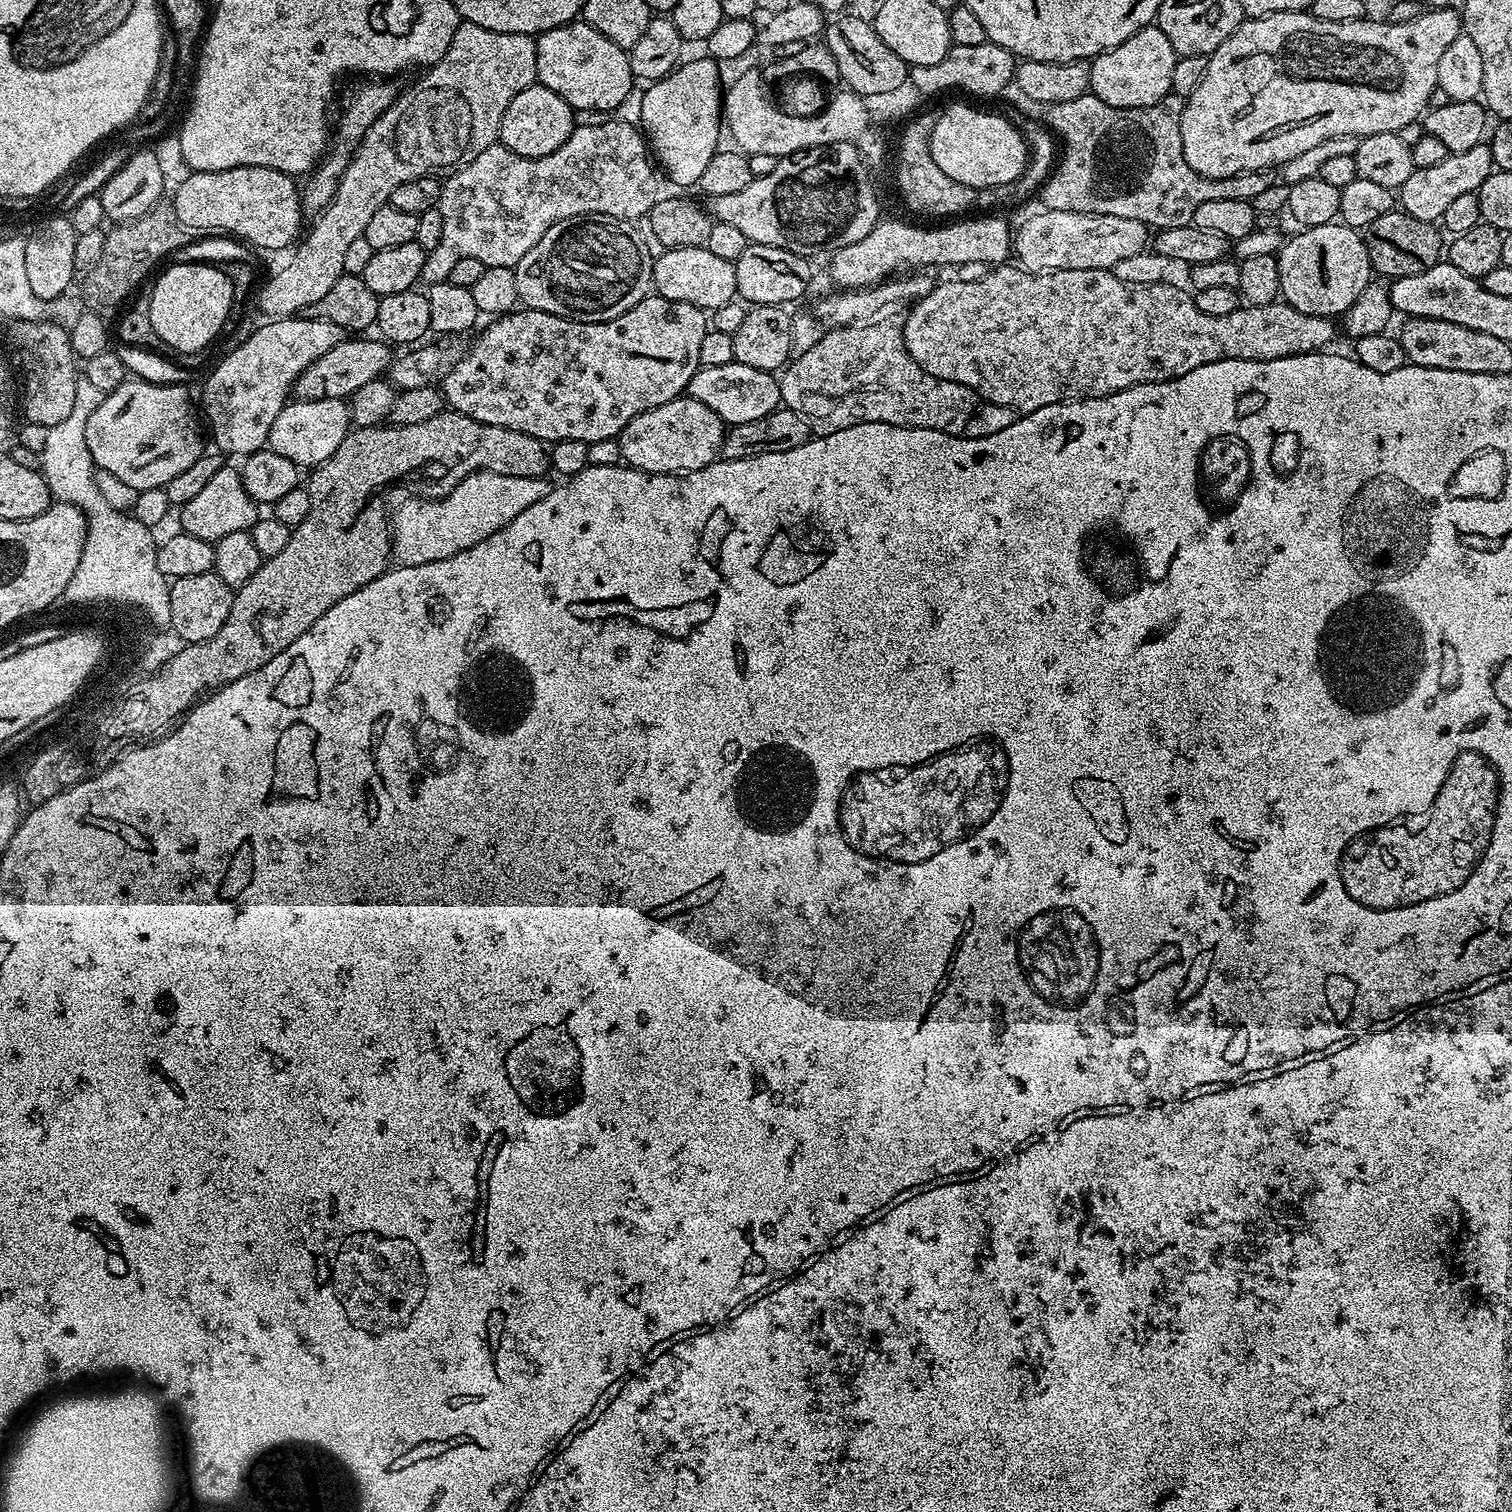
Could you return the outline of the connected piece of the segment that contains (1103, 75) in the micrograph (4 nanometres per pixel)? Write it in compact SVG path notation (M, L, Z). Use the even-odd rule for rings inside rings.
M1143 28L1091 61L1090 92L1112 107L1152 106L1171 93L1177 59L1170 38L1166 38L1160 28Z

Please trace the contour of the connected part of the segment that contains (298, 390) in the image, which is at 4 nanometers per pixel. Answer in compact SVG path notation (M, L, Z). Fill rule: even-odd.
M345 338L342 342L338 342L338 346L334 346L334 350L326 350L326 354L322 354L322 358L310 362L310 366L306 366L306 370L295 382L295 399L334 398L344 400L351 398L362 386L366 386L366 382L381 379L394 359L393 349L379 338L360 339L364 338Z

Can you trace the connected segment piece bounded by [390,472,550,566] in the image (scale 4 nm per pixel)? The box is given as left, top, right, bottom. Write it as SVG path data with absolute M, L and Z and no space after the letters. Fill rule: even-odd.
M475 472L465 478L448 496L423 498L412 505L400 504L390 523L390 552L400 566L422 566L426 562L438 562L450 558L470 546L478 546L490 534L502 530L526 506L534 506L550 490L547 479L518 478L493 472Z

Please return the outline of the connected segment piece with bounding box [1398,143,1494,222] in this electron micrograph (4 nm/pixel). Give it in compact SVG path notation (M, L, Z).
M1487 143L1465 152L1451 153L1446 162L1438 162L1438 166L1413 168L1410 178L1406 178L1406 182L1398 190L1399 207L1419 220L1439 221L1446 214L1446 206L1450 206L1453 198L1478 191L1493 171L1492 150Z

